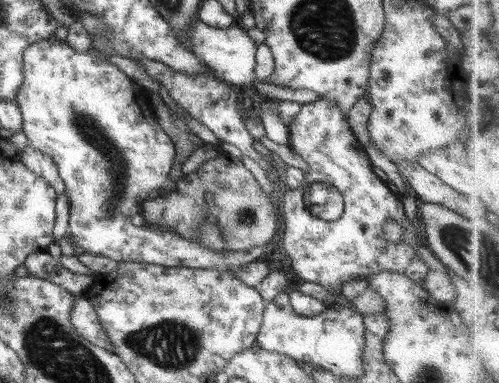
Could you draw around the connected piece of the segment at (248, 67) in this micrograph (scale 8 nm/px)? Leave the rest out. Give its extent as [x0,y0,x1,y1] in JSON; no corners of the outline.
[177,20,258,86]

